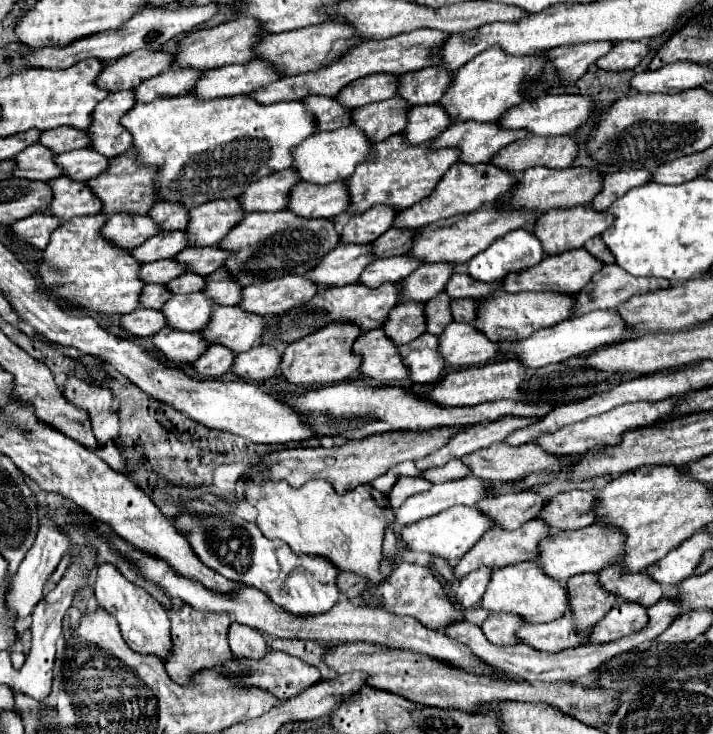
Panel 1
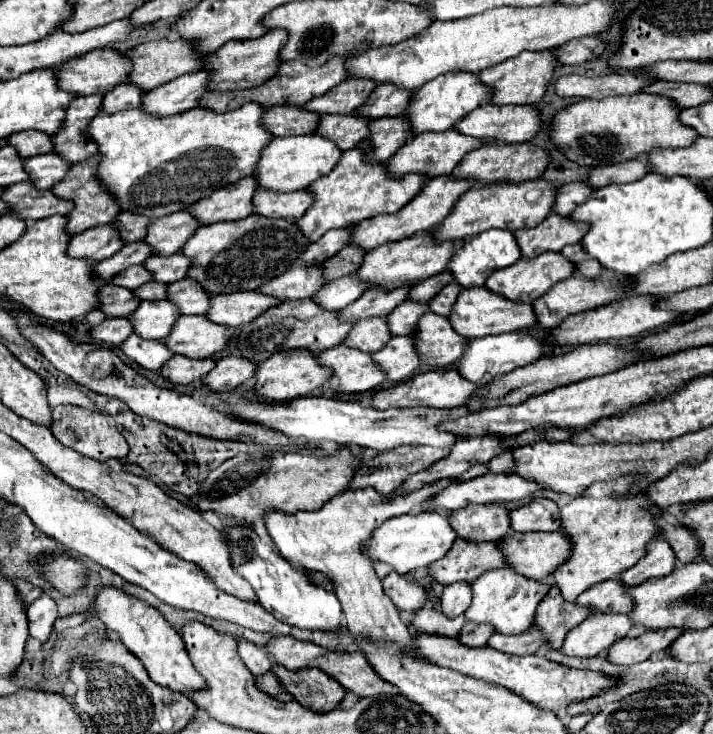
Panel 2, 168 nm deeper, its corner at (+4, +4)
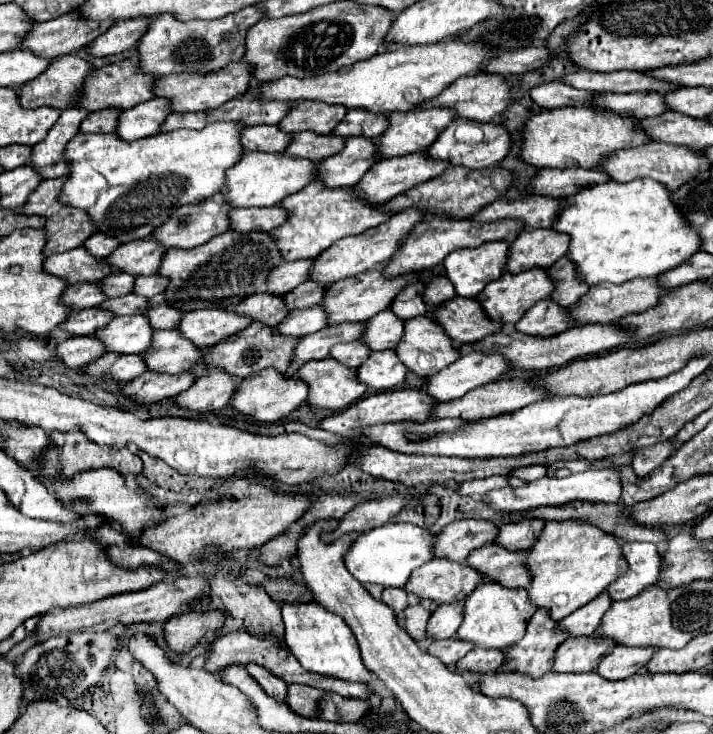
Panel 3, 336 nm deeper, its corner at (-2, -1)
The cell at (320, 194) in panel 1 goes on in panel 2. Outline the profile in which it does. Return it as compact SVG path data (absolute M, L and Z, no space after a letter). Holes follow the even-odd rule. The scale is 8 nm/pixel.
M259 189L253 195L255 213L265 217L283 217L283 219L299 219L303 217L305 209L313 205L311 191L299 193L267 193L267 189Z

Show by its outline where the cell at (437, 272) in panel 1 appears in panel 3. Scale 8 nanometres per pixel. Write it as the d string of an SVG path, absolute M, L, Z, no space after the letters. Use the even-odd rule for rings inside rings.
M339 324L339 326L329 326L323 328L315 334L303 336L295 350L293 350L293 358L291 358L291 366L289 370L283 374L285 378L291 378L303 364L311 362L311 360L323 360L327 358L329 350L339 344L339 342L353 342L361 336L363 324Z

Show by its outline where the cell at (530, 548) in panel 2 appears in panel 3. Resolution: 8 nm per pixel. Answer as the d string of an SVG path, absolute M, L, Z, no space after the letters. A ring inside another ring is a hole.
M489 544L481 546L481 550L473 550L465 564L485 574L487 580L505 588L529 588L531 576L521 562L525 554L527 552L509 552L501 546Z

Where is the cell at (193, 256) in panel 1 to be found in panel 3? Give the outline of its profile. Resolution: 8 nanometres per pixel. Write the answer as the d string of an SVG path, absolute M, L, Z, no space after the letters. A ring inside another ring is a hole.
M137 276L135 278L135 286L131 292L135 294L141 294L145 298L151 298L155 294L161 294L161 290L165 290L167 286L167 280L165 278L159 278L159 276Z

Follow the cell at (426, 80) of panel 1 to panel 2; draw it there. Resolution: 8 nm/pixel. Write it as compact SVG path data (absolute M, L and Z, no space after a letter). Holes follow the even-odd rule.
M377 85L377 89L371 93L365 105L361 105L355 113L369 117L369 119L379 119L383 115L395 117L403 115L407 105L411 103L411 89L395 89L395 85Z

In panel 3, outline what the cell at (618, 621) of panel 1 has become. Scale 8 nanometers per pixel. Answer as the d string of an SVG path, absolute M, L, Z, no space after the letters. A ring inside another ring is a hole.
M577 636L561 642L555 654L553 672L593 672L597 662L615 648L611 638Z

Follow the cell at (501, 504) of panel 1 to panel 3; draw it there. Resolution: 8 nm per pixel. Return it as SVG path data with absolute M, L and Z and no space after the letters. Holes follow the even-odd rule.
M457 520L437 532L433 558L449 558L465 564L471 550L493 542L499 534L497 524L489 520Z

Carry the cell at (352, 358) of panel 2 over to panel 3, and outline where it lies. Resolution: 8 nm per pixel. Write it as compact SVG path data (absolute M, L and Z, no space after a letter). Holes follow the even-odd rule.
M325 358L321 362L309 362L297 370L297 378L309 386L307 404L315 408L341 410L357 402L365 394L365 386L357 380L353 368Z

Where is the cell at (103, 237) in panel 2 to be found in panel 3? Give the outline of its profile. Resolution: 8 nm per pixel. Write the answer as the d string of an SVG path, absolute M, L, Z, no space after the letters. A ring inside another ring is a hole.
M73 248L65 254L53 254L43 262L43 270L57 278L63 278L67 284L87 284L103 280L111 268L107 262L89 258L85 248Z

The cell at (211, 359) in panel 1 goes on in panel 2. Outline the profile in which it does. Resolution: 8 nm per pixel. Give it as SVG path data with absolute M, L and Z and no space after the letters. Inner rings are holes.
M173 355L161 369L161 373L179 385L189 385L197 379L203 379L215 367L215 359L191 359Z

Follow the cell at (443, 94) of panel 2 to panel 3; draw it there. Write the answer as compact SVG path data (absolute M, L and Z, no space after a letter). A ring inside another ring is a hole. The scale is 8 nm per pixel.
M409 110L393 112L389 116L389 128L373 142L381 158L395 158L413 152L427 150L433 140L455 118L453 110Z

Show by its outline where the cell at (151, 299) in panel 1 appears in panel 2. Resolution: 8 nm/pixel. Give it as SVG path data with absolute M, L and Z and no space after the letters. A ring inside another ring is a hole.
M105 285L99 291L99 297L101 297L101 311L105 311L109 317L127 317L141 303L133 291L117 285Z

